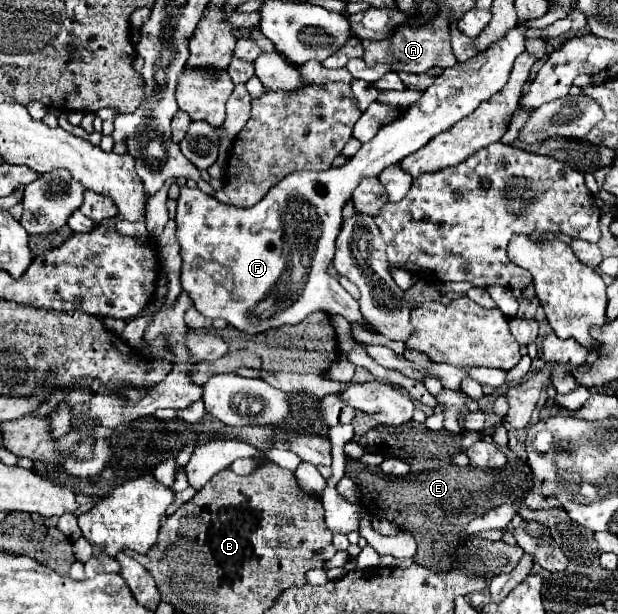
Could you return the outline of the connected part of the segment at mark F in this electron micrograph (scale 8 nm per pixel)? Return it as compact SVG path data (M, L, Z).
M516 26L516 28L512 28L500 42L492 42L492 46L488 46L488 48L486 48L484 52L480 52L478 56L474 56L474 58L470 58L470 60L466 60L466 62L460 62L460 64L456 64L456 66L452 66L452 68L446 68L446 70L436 78L436 82L434 82L430 88L424 90L422 98L420 98L414 106L406 108L406 112L404 112L400 118L396 118L394 122L390 122L390 124L386 124L384 128L380 128L378 134L376 134L370 142L362 144L362 148L356 152L356 156L352 156L342 168L330 168L330 170L326 170L326 172L292 172L292 174L288 174L286 178L282 178L282 180L280 180L256 206L252 206L252 208L236 208L236 206L232 208L232 206L224 206L222 202L216 202L216 198L204 194L204 192L198 190L198 188L188 188L188 186L180 188L178 212L176 212L176 218L174 218L174 220L176 220L176 240L178 240L178 244L180 244L180 256L182 256L182 278L180 278L180 280L182 280L182 290L192 298L194 308L196 308L202 316L206 316L206 318L222 318L222 320L226 320L230 326L234 326L236 330L242 330L242 332L246 332L246 334L260 334L260 332L266 332L266 330L270 330L270 328L278 328L278 326L286 326L286 324L300 324L308 314L312 314L312 312L316 312L316 310L324 310L326 314L340 314L340 316L344 316L350 324L358 324L360 328L376 334L378 330L376 330L372 324L368 324L368 322L364 320L364 316L360 314L358 302L340 286L338 278L334 278L334 276L330 276L330 274L326 272L328 264L330 264L332 258L334 258L336 234L340 232L340 226L342 226L342 206L346 204L348 198L352 198L352 190L354 190L354 186L360 184L362 178L366 178L366 176L378 176L384 168L400 162L400 160L406 158L408 154L414 154L416 150L420 150L422 146L426 146L426 142L430 142L436 134L452 128L458 120L462 120L462 118L466 118L468 114L472 114L484 100L488 100L488 98L494 96L498 90L502 90L502 86L508 82L508 74L510 74L510 70L512 70L512 64L514 64L516 56L526 50L526 46L524 46L524 32L526 32L524 26Z

